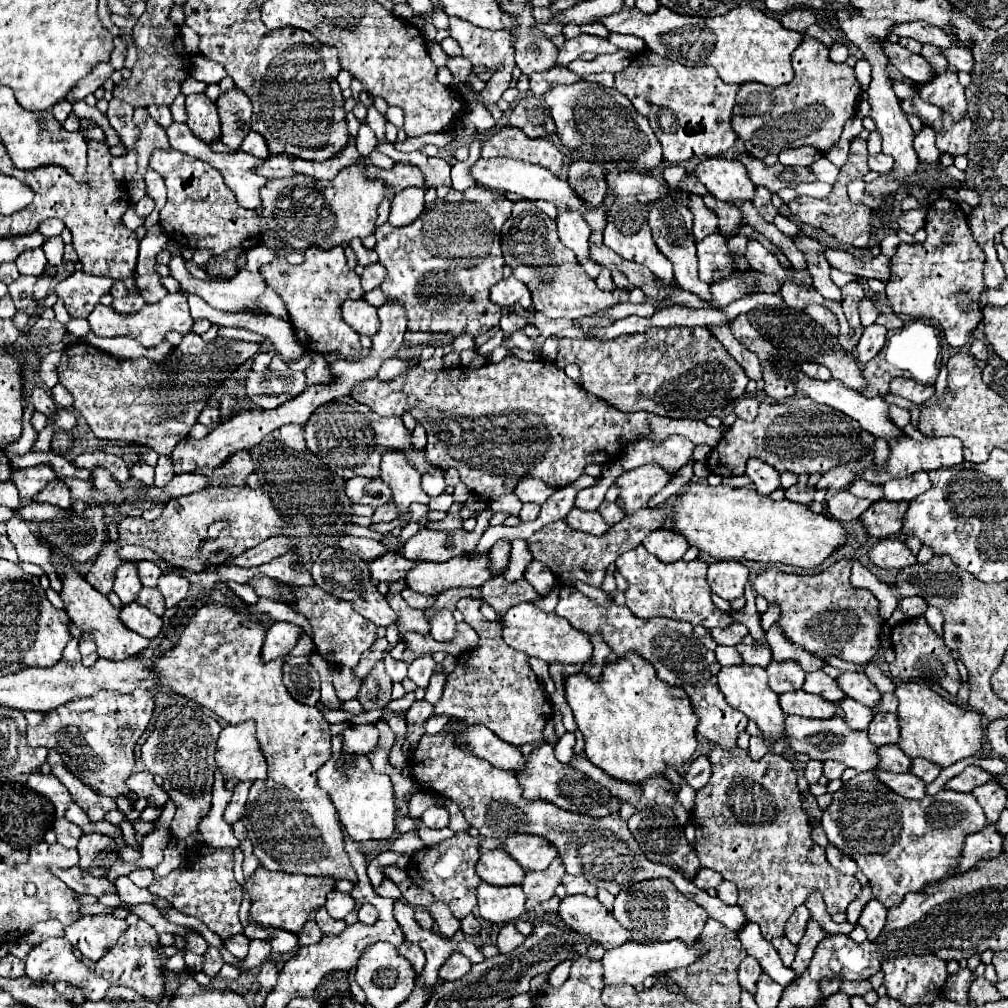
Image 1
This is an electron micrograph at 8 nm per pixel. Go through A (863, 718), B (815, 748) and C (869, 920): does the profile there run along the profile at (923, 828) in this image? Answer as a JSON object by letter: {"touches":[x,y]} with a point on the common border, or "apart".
{"A":"apart","B":{"touches":[865,771]},"C":{"touches":[881,902]}}

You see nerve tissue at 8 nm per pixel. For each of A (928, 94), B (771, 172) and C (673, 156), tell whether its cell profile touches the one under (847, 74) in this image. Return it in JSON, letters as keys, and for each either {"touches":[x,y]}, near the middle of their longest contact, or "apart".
{"A":"apart","B":{"touches":[751,155]},"C":{"touches":[731,114]}}

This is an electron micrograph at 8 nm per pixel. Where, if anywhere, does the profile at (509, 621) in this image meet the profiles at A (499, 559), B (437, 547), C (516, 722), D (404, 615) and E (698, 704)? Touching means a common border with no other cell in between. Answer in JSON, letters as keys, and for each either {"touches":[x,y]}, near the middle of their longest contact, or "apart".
{"A":"apart","B":"apart","C":{"touches":[507,643]},"D":"apart","E":{"touches":[570,624]}}

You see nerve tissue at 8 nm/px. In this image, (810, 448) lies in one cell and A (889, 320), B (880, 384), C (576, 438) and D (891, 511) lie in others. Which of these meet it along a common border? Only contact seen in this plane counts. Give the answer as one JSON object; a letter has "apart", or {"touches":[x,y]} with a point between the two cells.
{"A":"apart","B":"apart","C":{"touches":[718,441]},"D":"apart"}

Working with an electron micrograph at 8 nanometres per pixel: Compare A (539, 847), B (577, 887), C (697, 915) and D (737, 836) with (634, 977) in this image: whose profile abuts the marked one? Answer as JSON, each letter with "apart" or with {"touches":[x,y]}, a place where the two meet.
{"A":"apart","B":"apart","C":{"touches":[665,941]},"D":"apart"}

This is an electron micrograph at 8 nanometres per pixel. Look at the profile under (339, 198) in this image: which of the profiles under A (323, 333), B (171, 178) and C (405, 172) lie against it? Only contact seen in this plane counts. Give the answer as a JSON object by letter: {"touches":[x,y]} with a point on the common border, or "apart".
{"A":{"touches":[322,247]},"B":{"touches":[261,220]},"C":{"touches":[370,178]}}

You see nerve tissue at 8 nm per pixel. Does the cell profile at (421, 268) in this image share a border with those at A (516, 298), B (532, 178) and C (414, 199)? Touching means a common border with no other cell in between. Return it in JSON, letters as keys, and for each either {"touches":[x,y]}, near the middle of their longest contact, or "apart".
{"A":{"touches":[490,298]},"B":{"touches":[489,188]},"C":{"touches":[409,223]}}

